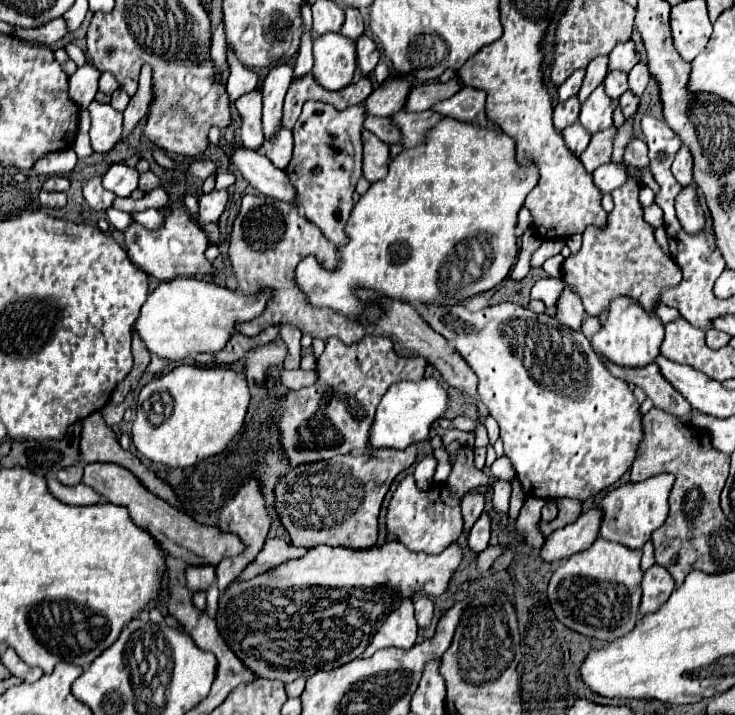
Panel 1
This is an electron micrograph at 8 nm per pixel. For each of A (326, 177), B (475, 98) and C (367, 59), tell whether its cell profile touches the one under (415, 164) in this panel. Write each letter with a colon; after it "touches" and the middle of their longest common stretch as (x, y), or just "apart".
A: touches (345, 227)
B: touches (466, 121)
C: apart

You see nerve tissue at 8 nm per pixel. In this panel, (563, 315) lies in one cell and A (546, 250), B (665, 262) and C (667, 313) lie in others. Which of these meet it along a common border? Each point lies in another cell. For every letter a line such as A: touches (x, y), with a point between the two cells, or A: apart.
A: apart
B: touches (577, 296)
C: apart

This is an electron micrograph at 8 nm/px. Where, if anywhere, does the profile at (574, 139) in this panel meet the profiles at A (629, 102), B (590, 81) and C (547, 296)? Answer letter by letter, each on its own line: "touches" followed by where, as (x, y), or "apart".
A: apart
B: apart
C: apart

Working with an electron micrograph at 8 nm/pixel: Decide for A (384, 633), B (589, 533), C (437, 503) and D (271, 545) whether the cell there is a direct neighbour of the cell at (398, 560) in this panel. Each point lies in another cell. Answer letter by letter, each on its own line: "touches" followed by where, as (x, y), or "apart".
A: touches (382, 623)
B: apart
C: touches (421, 551)
D: touches (272, 567)

